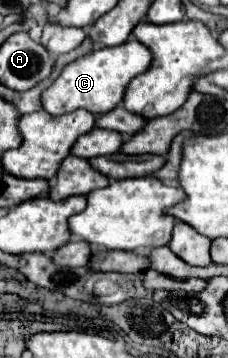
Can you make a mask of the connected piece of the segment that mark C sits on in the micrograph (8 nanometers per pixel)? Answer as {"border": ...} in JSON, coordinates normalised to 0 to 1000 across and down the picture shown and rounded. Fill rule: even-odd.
{"border":[[[575,106],[531,128],[487,134],[425,134],[399,151],[311,173],[285,184],[285,196],[259,207],[259,218],[189,257],[189,302],[224,313],[232,324],[268,324],[294,313],[329,313],[346,302],[408,313],[417,324],[487,313],[504,296],[539,285],[548,251],[566,229],[627,207],[662,184],[662,140],[636,134],[610,112]]]}

